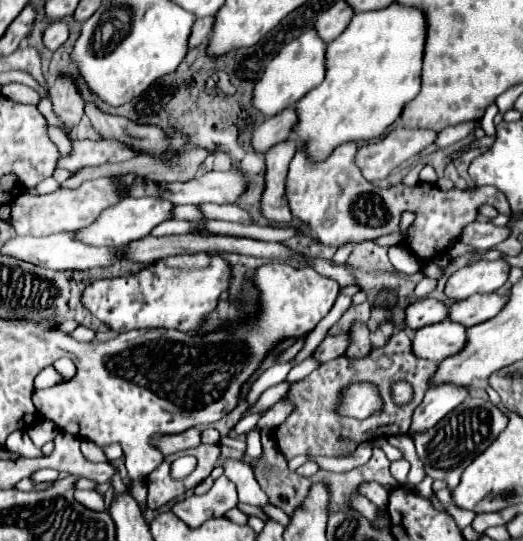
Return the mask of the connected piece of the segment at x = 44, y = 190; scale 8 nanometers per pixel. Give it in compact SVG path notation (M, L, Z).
M48 177L34 188L25 188L25 193L34 195L50 194L58 190L60 185L53 177Z

